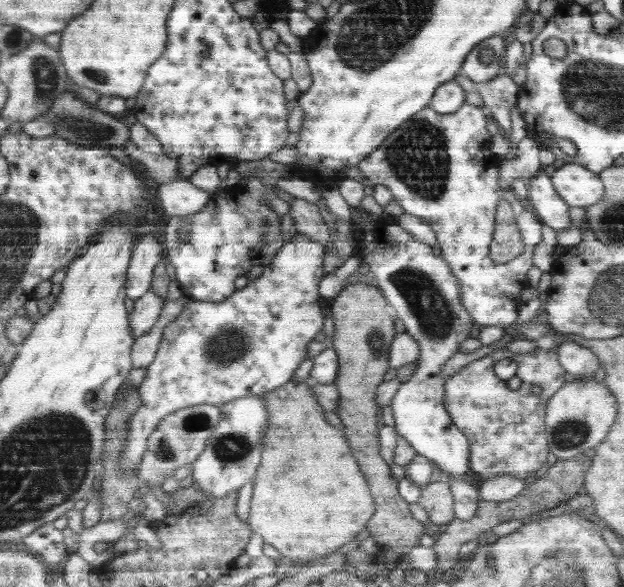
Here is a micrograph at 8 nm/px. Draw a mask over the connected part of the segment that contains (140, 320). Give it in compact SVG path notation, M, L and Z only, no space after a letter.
M153 289L135 301L135 308L131 312L131 326L137 340L155 328L167 303Z

